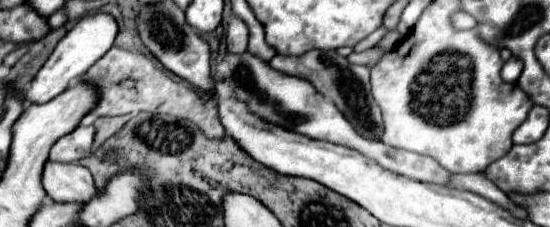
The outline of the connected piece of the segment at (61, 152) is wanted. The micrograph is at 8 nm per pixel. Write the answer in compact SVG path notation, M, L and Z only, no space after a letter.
M79 124L73 132L55 142L49 158L55 162L77 162L91 152L93 138L95 138L95 126Z

